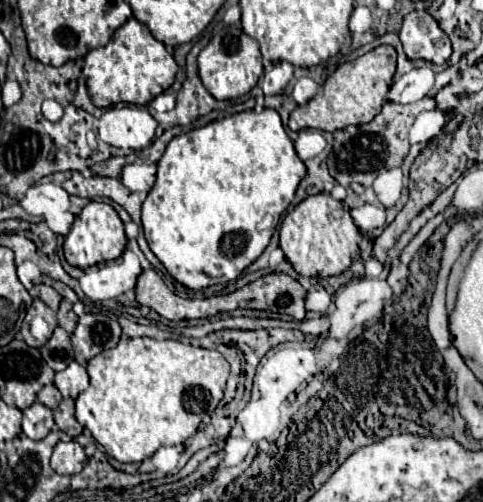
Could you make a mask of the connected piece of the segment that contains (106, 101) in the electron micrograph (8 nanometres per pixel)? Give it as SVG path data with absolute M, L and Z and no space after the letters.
M135 17L121 25L105 47L87 53L83 63L88 93L93 105L99 109L107 109L115 103L147 105L153 97L173 85L177 69L179 65L175 63L173 55L167 53L165 45L157 41L151 31Z

